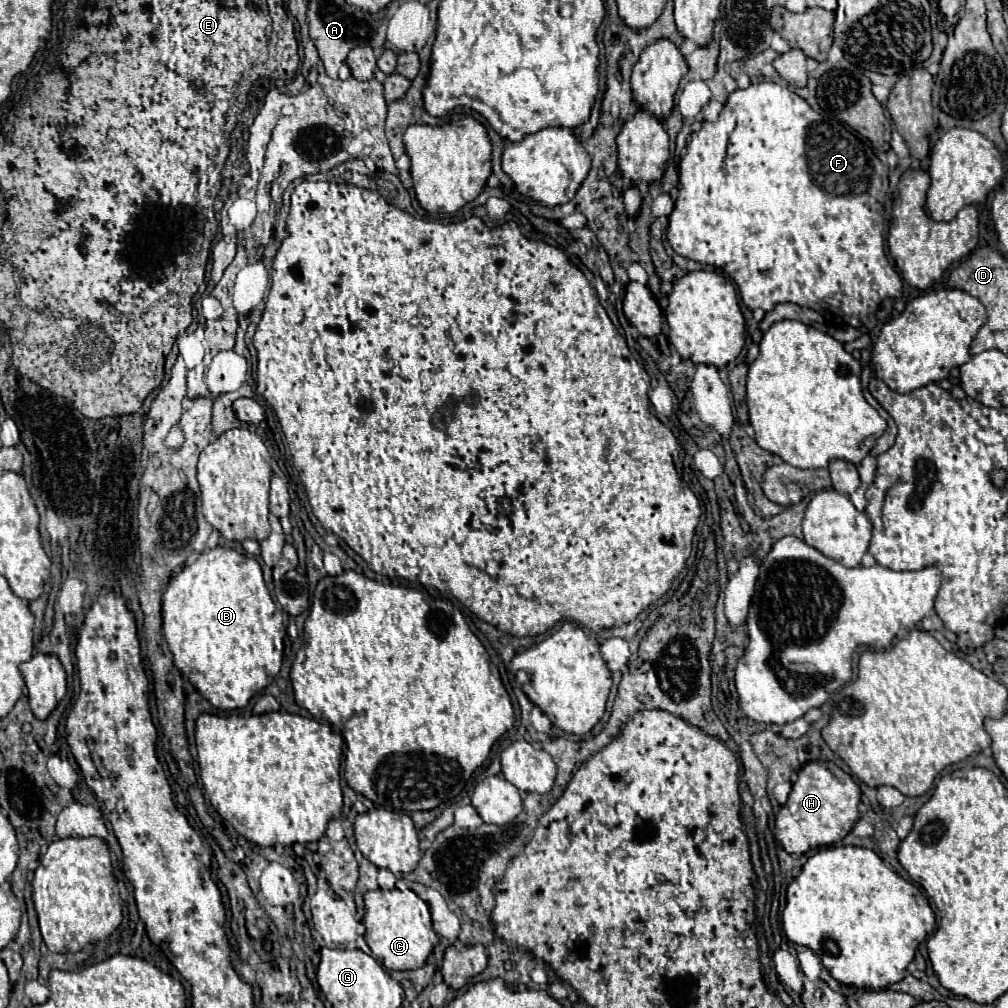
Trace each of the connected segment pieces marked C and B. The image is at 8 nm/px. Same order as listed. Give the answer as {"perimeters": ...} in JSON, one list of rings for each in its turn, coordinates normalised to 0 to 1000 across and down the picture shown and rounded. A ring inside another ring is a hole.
{"perimeters":[[[[375,878],[362,886],[362,934],[370,943],[370,949],[388,963],[408,963],[422,957],[432,939],[432,924],[428,916],[426,898],[416,892],[408,882],[380,884]]],[[[211,543],[211,545],[205,545],[201,547],[189,561],[182,561],[180,566],[176,570],[172,570],[172,574],[166,578],[166,582],[162,584],[162,630],[164,630],[164,636],[172,648],[172,658],[176,660],[176,664],[188,672],[188,676],[193,680],[193,684],[215,703],[221,703],[221,705],[229,705],[229,703],[239,703],[247,697],[247,693],[251,689],[255,689],[259,684],[263,684],[271,672],[277,668],[277,664],[281,659],[282,654],[282,642],[284,623],[281,619],[281,608],[279,604],[271,598],[269,594],[269,588],[261,576],[261,568],[259,568],[259,561],[249,553],[249,551],[239,551],[237,547],[229,545],[229,543]]]]}

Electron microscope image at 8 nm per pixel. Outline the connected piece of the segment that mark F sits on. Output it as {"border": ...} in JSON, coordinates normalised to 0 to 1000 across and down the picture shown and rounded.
{"border":[[[765,80],[757,82],[747,82],[741,88],[731,88],[723,94],[719,108],[707,122],[695,124],[693,130],[686,134],[686,140],[682,142],[682,154],[674,162],[674,195],[670,199],[670,207],[664,213],[664,225],[662,225],[662,237],[672,253],[678,253],[682,257],[688,257],[691,261],[707,263],[721,271],[733,285],[735,299],[747,309],[747,307],[757,307],[765,309],[773,301],[789,301],[795,305],[803,305],[824,318],[833,318],[833,324],[841,322],[843,324],[854,324],[854,320],[866,313],[872,305],[872,301],[878,295],[894,295],[896,291],[896,281],[882,257],[878,255],[878,245],[876,245],[876,199],[878,199],[878,189],[876,189],[876,180],[874,174],[878,172],[878,164],[864,154],[860,160],[860,144],[842,130],[840,124],[834,120],[826,118],[826,124],[816,118],[811,110],[803,106],[799,98],[795,98],[791,92],[783,90],[781,86],[775,86]]]}

